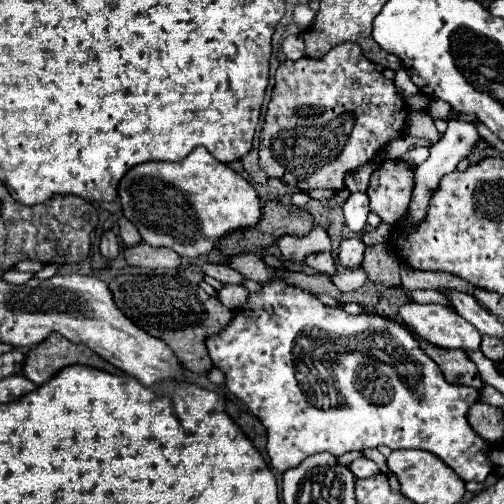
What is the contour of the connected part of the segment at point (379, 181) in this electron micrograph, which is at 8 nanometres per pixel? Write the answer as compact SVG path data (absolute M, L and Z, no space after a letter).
M385 160L373 174L369 182L369 204L383 222L399 222L409 206L413 192L413 168L401 160Z

